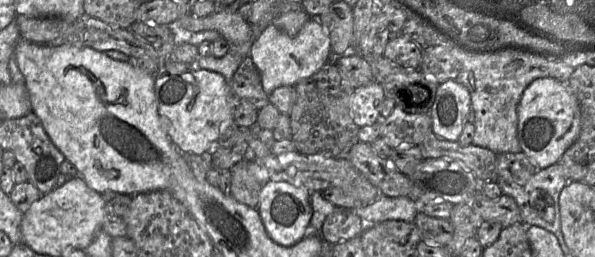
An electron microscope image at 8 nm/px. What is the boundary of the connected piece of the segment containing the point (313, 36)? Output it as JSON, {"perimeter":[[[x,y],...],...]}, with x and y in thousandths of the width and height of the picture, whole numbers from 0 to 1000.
{"perimeter":[[[521,74],[496,140],[486,140],[454,93],[425,163],[418,222],[434,268],[442,346],[454,370],[471,335],[494,335],[521,300],[555,237],[556,175],[550,121],[534,82]]]}

